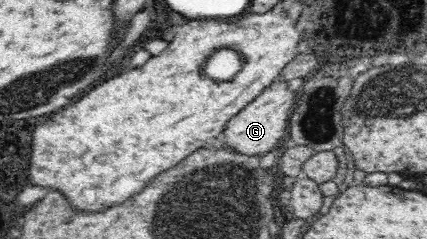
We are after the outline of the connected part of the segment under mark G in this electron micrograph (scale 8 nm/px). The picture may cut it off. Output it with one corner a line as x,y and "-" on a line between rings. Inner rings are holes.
277,80
270,87
261,91
255,101
251,101
235,115
223,128
222,147
233,150
237,154
247,156
261,156
275,149
281,137
285,137
294,103
297,101
298,92
291,91
283,81

